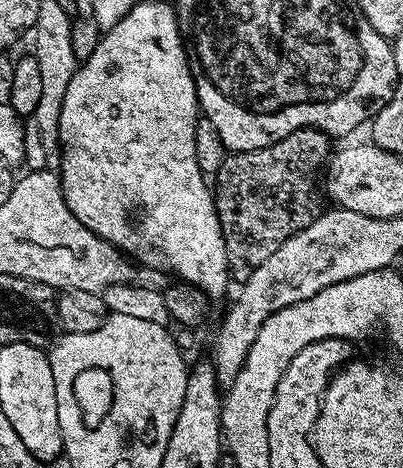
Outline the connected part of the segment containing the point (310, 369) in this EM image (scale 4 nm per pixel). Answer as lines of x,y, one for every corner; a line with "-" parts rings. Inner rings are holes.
336,337
324,340
316,340
312,344
298,351
289,360
288,365
281,375
273,402
270,404
268,413
268,445
286,445
286,417
298,417
302,413
302,405
321,405
322,396
334,374
349,361
342,357
346,353
351,360
354,355
353,344
349,341
341,341

